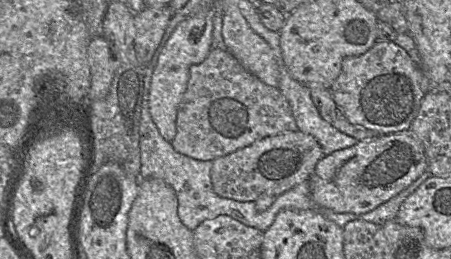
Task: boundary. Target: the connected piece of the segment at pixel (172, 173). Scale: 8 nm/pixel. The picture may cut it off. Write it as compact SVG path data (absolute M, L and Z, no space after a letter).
M157 49L150 63L144 68L143 101L139 125L139 148L141 154L140 178L159 178L174 189L178 201L178 216L181 222L191 231L194 231L204 220L214 219L219 215L227 215L243 223L244 225L254 227L262 232L265 232L273 224L277 214L286 209L315 210L342 228L348 222L357 219L365 220L382 226L382 224L386 221L396 219L401 204L432 176L429 171L426 171L405 190L401 191L399 194L392 197L387 202L379 205L372 211L360 215L353 213L336 213L330 209L317 205L311 198L309 179L277 196L273 204L263 212L258 212L256 210L255 202L240 202L233 199L220 197L213 190L211 181L212 161L196 160L192 157L177 152L172 147L171 142L166 141L161 136L157 126L151 118L148 103L149 88L152 73L157 64L157 60L161 51L162 49Z

